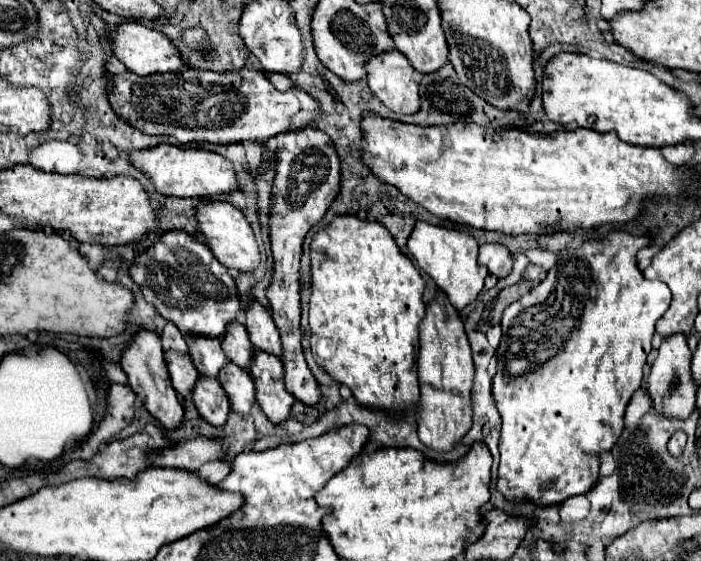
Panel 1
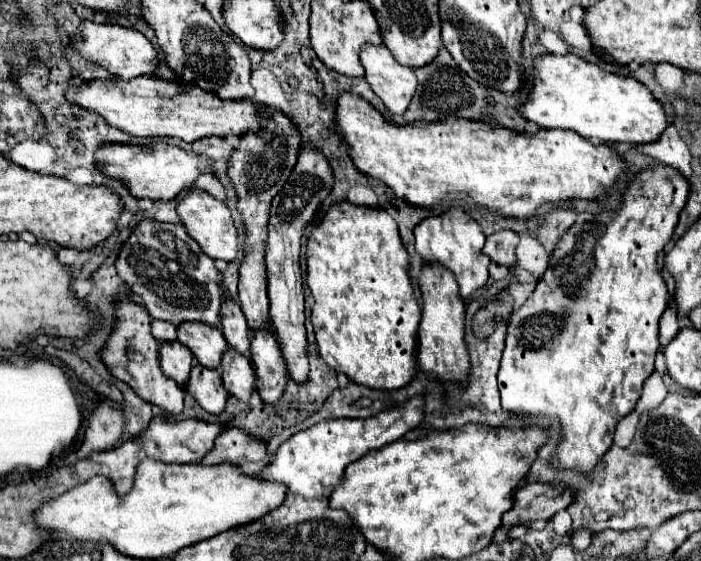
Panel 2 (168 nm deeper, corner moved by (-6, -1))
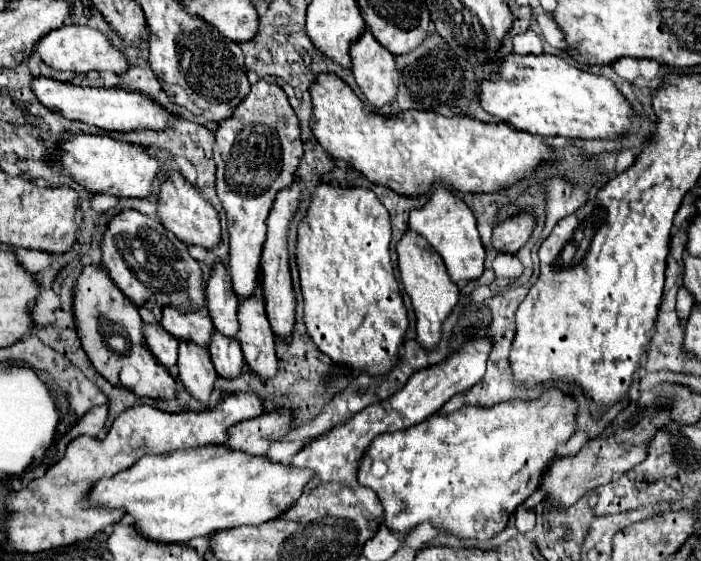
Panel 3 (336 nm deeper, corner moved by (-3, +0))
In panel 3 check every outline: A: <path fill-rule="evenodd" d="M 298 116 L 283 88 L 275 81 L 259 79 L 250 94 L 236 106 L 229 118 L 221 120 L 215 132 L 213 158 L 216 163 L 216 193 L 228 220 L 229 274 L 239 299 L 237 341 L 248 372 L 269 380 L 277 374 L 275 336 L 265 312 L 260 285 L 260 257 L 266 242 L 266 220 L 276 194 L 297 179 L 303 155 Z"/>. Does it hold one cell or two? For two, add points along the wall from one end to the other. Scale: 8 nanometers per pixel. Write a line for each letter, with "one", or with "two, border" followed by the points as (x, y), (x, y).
A: two, border (259, 283), (253, 296), (239, 301)

